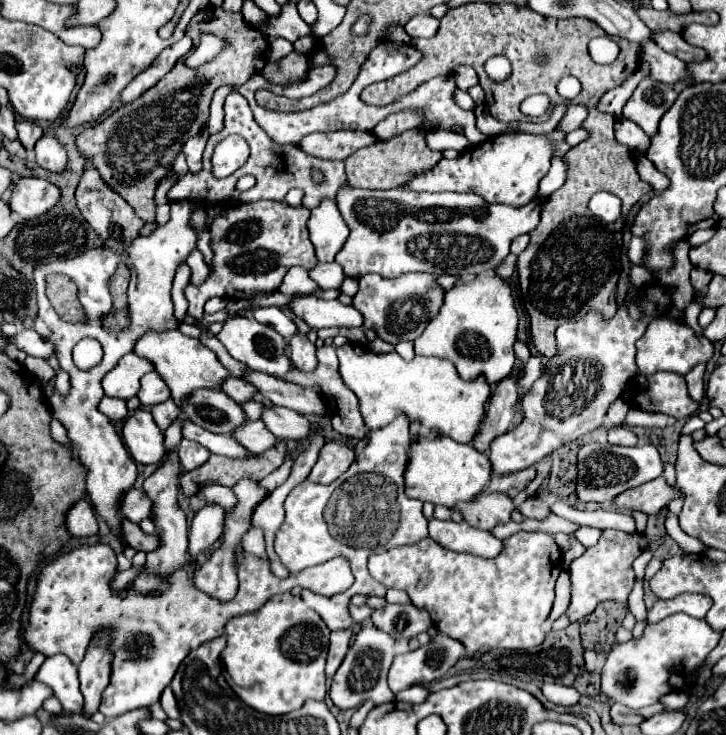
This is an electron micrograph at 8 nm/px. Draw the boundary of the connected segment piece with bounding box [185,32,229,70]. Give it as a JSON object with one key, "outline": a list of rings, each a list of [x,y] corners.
{"outline":[[[203,32],[201,38],[199,38],[197,48],[187,56],[185,64],[195,70],[195,68],[211,62],[211,60],[213,60],[219,52],[223,52],[227,46],[229,46],[229,42],[227,42],[225,38],[215,36],[215,34],[211,34],[211,32]]]}

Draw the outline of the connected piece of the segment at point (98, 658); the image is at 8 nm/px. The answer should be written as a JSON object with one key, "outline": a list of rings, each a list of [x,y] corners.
{"outline":[[[97,636],[97,640],[93,640],[93,644],[89,646],[89,652],[85,654],[85,660],[79,664],[81,694],[85,698],[85,702],[83,702],[83,716],[85,718],[91,718],[99,710],[103,688],[109,684],[109,650],[105,648],[105,644],[107,644],[107,636]]]}

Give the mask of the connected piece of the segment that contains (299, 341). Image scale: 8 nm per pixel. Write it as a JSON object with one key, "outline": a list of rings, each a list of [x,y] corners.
{"outline":[[[305,334],[293,336],[289,340],[289,352],[291,352],[291,360],[293,364],[301,370],[301,372],[309,372],[317,366],[317,358],[315,358],[315,346],[309,342],[309,338]]]}

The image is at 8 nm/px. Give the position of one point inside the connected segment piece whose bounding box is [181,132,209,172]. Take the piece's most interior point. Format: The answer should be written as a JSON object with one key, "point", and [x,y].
{"point":[193,148]}

